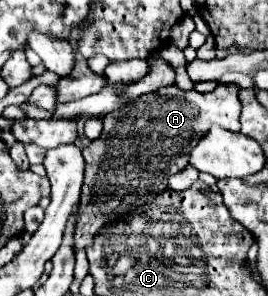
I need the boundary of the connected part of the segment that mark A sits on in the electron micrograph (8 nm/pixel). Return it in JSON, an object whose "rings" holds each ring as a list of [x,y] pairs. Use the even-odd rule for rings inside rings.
{"rings":[[[219,83],[215,91],[211,93],[199,93],[195,89],[183,91],[177,85],[173,87],[161,87],[153,93],[141,95],[133,101],[127,101],[119,111],[111,111],[111,115],[105,115],[103,119],[103,133],[99,139],[91,141],[85,151],[85,181],[81,189],[81,203],[79,203],[79,215],[75,225],[75,249],[85,249],[93,245],[95,235],[105,225],[113,223],[119,217],[119,211],[123,211],[127,205],[143,207],[151,203],[159,193],[167,189],[169,177],[183,171],[187,167],[187,159],[191,149],[195,147],[199,135],[203,131],[209,131],[211,125],[223,125],[229,131],[239,131],[239,87],[237,85],[223,85]]]}

